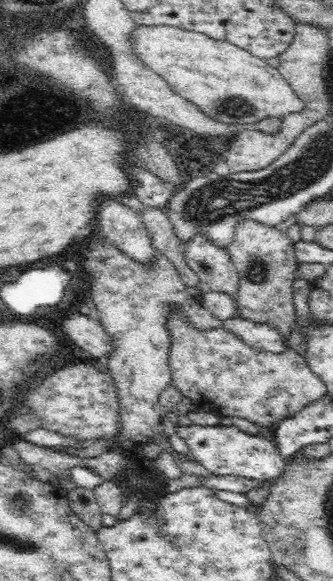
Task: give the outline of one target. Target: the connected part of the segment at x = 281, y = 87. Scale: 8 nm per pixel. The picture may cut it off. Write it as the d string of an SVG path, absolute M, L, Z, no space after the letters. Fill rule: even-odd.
M135 24L135 28L128 36L131 40L131 53L137 61L162 77L176 95L190 101L202 113L214 117L214 121L230 126L256 124L269 117L282 119L286 114L299 112L303 108L303 101L278 69L233 43L212 39L203 33L186 31L171 25Z

